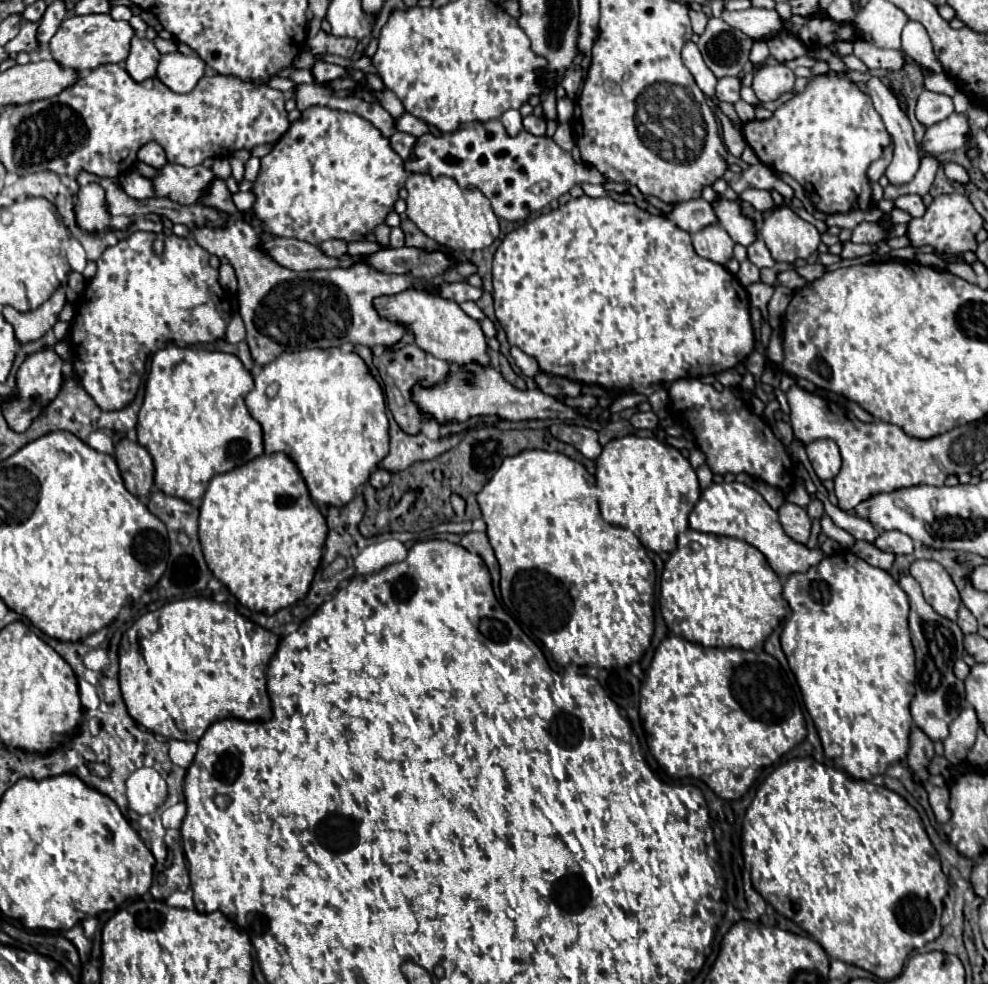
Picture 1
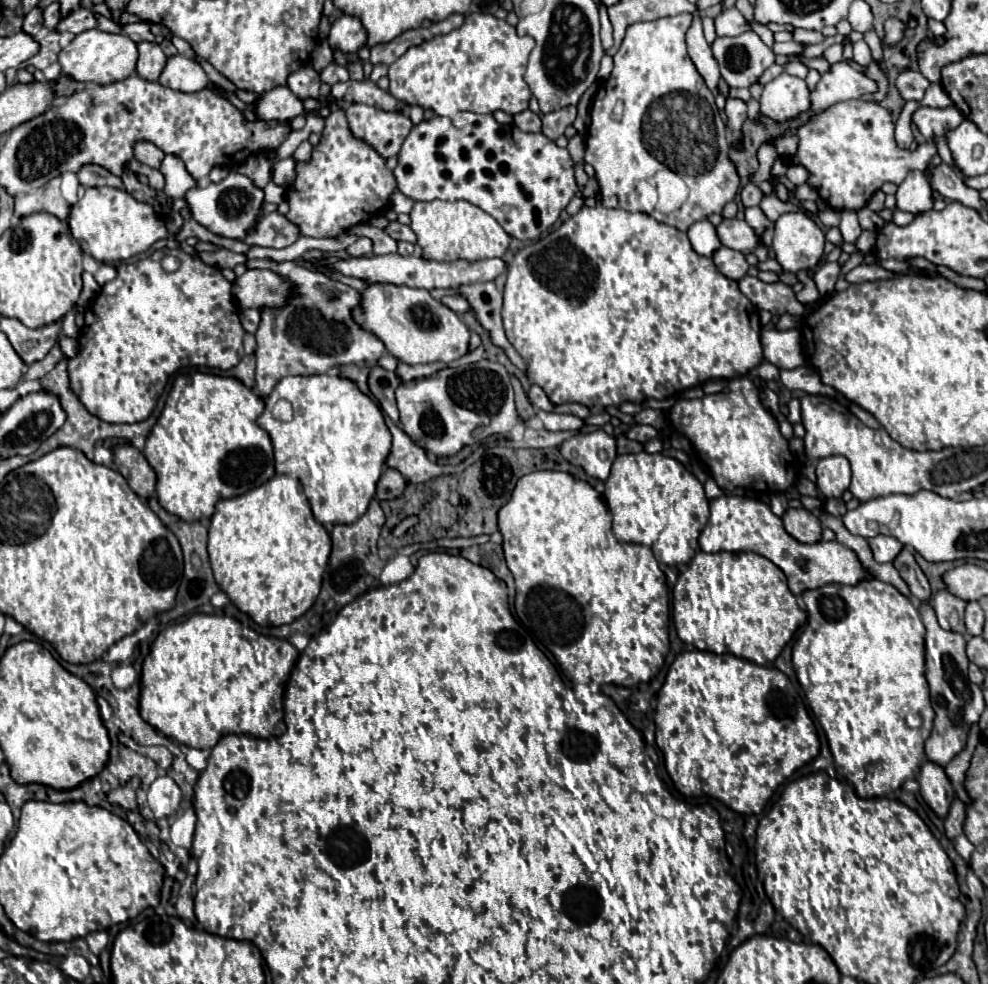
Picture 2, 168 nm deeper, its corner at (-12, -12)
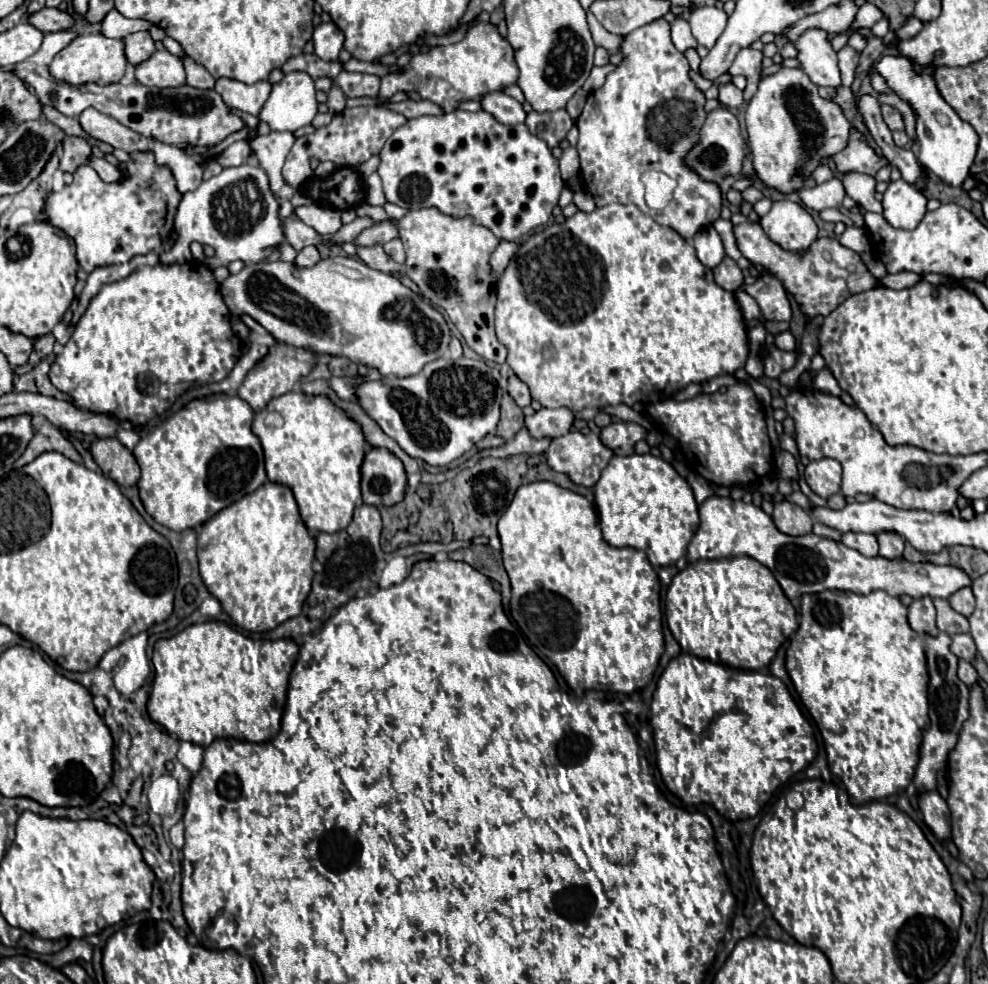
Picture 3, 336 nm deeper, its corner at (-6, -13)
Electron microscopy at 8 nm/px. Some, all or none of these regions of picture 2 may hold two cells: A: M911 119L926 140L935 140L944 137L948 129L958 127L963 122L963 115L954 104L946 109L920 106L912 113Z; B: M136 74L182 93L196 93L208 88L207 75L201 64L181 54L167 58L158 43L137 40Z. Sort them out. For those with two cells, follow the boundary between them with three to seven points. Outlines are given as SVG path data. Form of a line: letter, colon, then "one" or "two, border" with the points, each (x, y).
A: one
B: two, border (167, 58), (156, 78), (157, 81)

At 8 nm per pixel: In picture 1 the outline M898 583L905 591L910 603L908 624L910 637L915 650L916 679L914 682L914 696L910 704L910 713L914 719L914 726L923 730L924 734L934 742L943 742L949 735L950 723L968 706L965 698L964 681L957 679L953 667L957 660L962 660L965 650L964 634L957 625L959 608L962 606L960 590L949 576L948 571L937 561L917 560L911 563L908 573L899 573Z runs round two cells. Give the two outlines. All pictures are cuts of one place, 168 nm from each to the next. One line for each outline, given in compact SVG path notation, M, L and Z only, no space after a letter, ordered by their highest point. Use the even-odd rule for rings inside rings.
M917 560L911 563L908 574L919 582L925 601L939 615L956 622L962 601L960 590L948 571L937 561Z
M899 573L898 583L901 589L905 591L906 598L910 603L910 613L908 615L908 624L910 637L915 650L916 679L914 682L914 696L910 704L910 713L914 719L914 726L923 730L924 734L934 742L943 742L949 735L950 723L968 706L965 698L964 681L957 679L954 675L953 667L957 660L962 660L965 650L964 634L956 622L946 619L939 615L922 594L919 582L915 577L908 573Z

